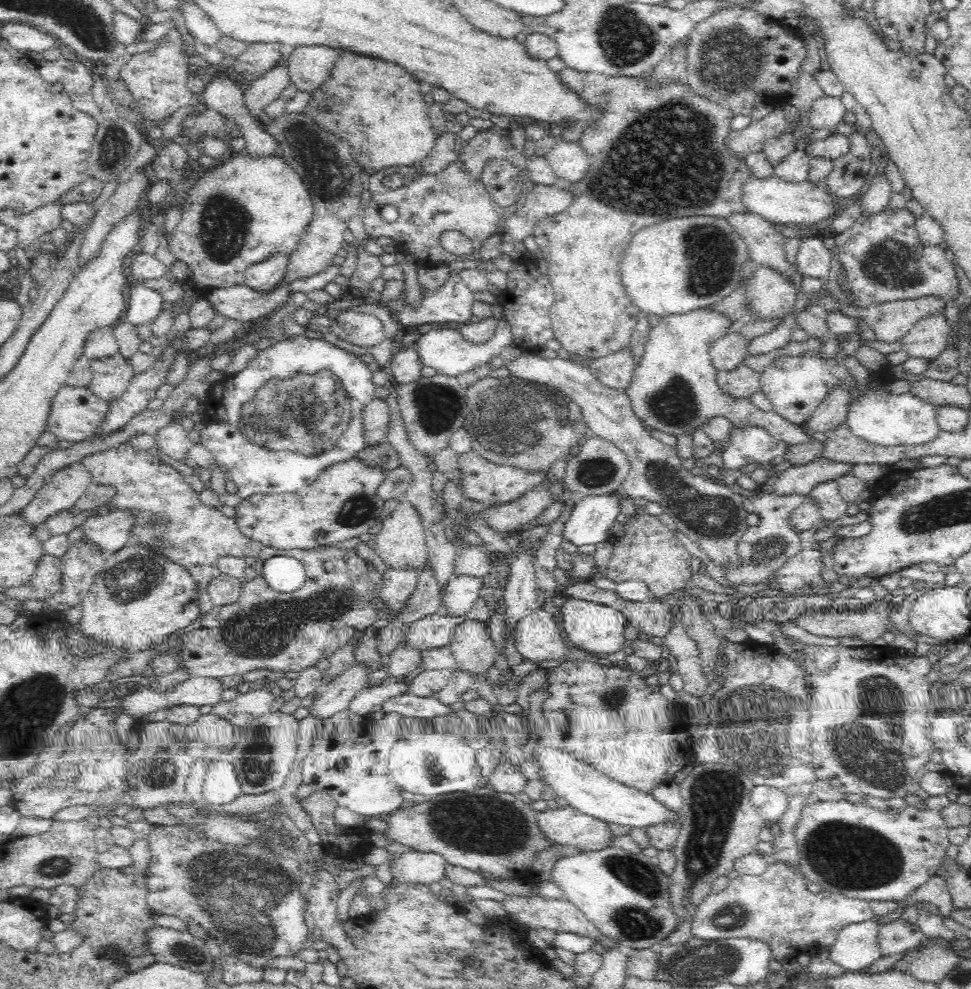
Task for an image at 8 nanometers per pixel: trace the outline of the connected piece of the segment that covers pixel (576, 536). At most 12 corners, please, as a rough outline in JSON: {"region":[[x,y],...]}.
{"region":[[624,490],[585,496],[564,524],[576,546],[606,541]]}

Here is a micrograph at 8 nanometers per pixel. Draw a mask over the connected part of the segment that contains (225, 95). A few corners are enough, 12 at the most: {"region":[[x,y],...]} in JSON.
{"region":[[220,74],[206,85],[202,106],[221,114],[252,157],[278,145],[250,114],[243,87]]}

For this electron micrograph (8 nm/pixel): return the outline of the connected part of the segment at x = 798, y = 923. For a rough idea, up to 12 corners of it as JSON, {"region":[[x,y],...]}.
{"region":[[777,862],[710,894],[695,942],[749,938],[772,959],[832,946],[868,901],[808,893]]}

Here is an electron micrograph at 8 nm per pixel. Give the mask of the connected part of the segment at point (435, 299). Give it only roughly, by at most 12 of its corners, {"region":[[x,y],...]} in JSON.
{"region":[[452,271],[442,287],[422,291],[418,310],[404,304],[403,329],[468,323],[474,295]]}

